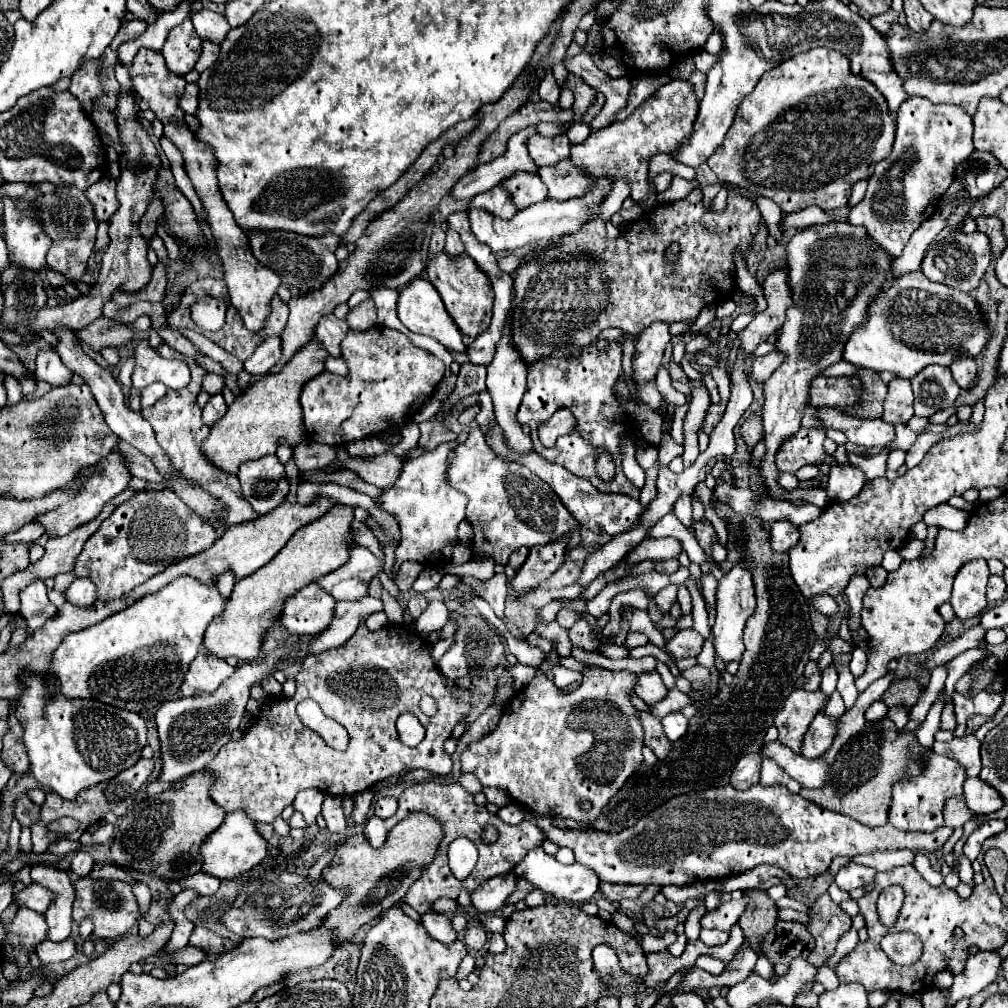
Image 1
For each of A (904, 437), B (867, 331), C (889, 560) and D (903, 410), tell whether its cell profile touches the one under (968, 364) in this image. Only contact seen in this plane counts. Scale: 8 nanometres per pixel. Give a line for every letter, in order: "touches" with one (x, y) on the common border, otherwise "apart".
A: apart
B: touches (961, 355)
C: apart
D: apart

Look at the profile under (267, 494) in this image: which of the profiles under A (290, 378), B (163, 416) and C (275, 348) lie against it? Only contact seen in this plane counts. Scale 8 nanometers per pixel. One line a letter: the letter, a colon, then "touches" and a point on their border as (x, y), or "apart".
A: touches (253, 459)
B: touches (246, 498)
C: apart

